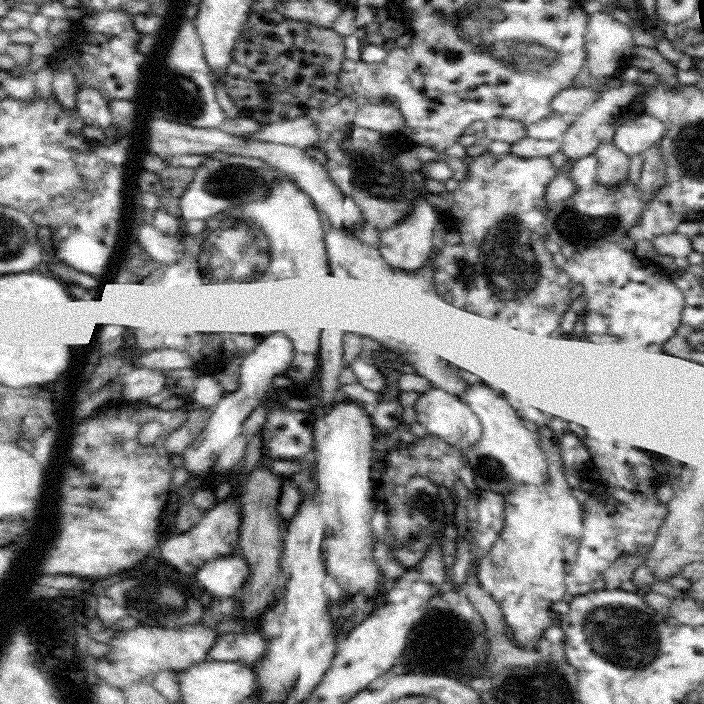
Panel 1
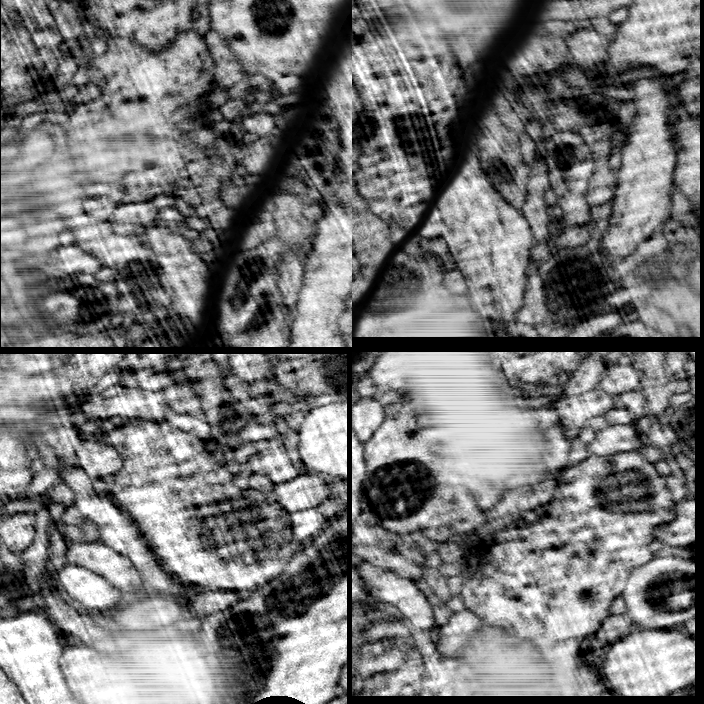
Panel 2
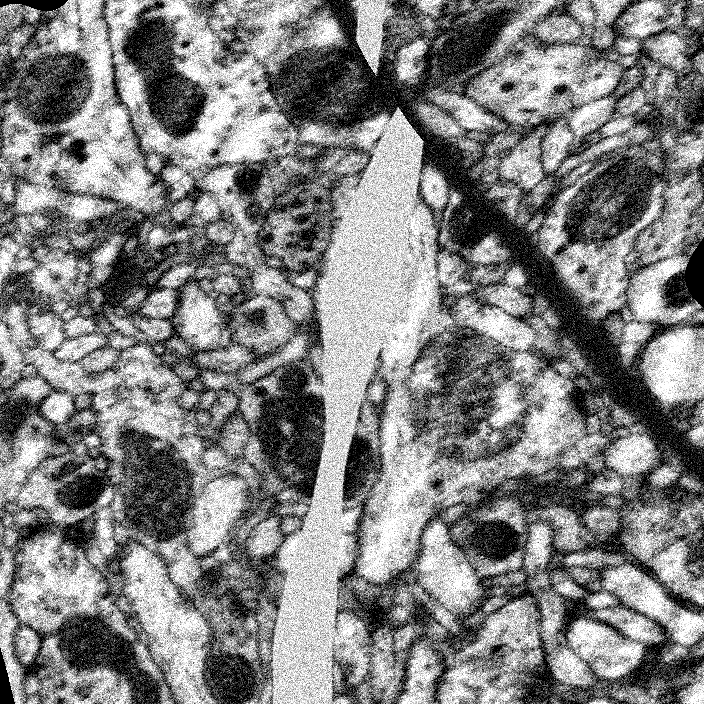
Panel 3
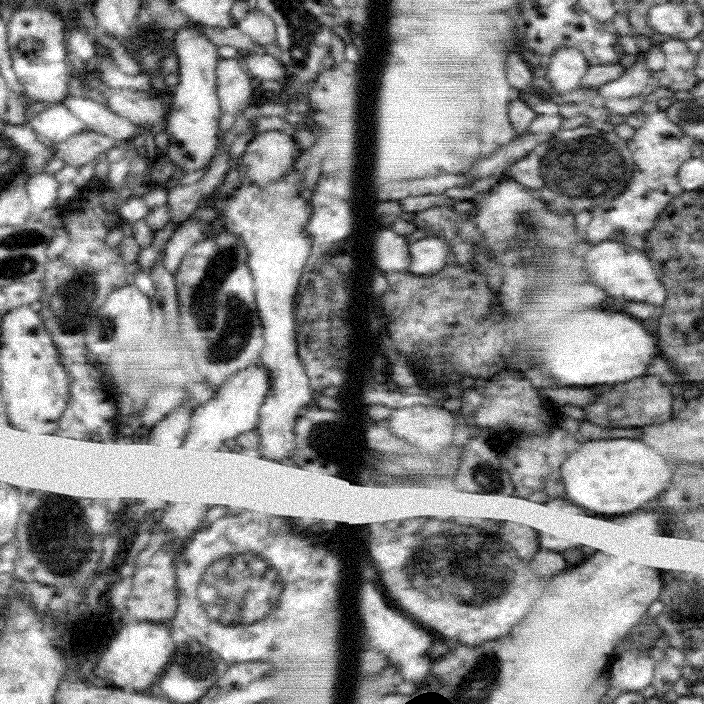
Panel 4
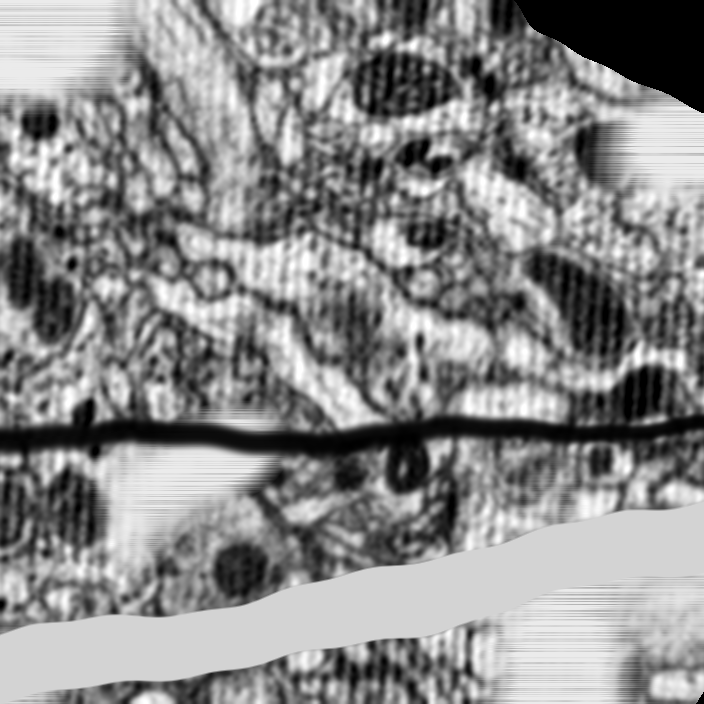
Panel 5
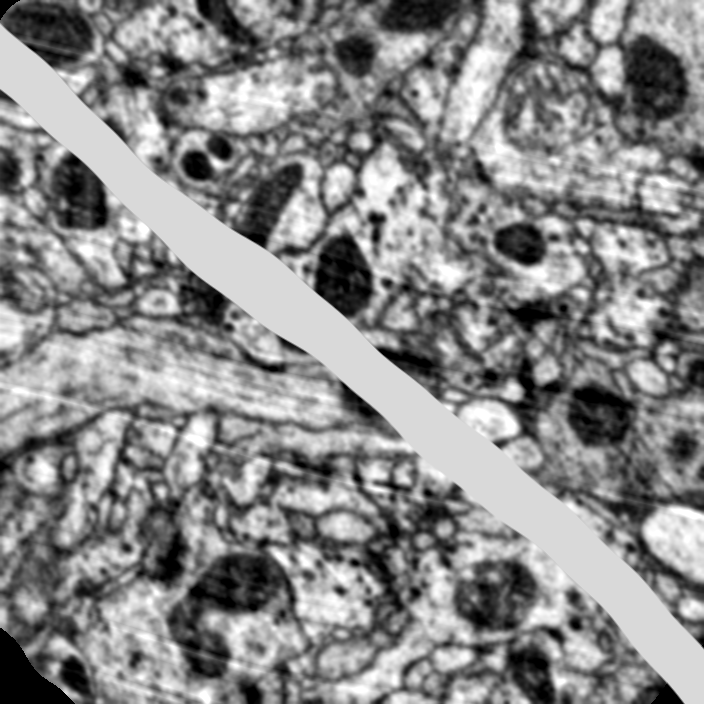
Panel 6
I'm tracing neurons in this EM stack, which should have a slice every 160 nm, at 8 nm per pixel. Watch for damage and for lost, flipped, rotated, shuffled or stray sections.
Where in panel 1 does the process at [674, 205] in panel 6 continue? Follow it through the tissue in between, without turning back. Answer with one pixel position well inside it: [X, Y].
[226, 578]

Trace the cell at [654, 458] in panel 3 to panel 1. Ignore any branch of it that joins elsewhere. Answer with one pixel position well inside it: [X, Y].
[140, 384]

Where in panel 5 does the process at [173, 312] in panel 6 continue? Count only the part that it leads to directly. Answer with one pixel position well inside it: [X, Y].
[288, 150]

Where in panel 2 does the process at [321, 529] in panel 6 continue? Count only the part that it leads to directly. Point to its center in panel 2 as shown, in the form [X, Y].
[366, 416]

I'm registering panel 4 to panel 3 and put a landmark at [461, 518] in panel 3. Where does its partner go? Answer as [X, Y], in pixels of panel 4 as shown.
[307, 417]

